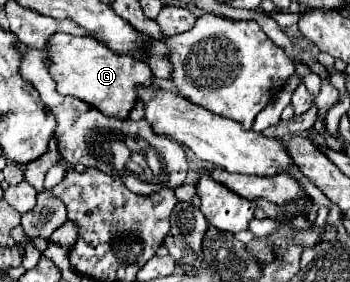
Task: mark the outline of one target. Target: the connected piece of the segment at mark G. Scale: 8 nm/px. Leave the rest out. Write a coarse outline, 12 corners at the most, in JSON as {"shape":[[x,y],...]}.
{"shape":[[51,36],[57,90],[127,120],[143,60],[91,36]]}

